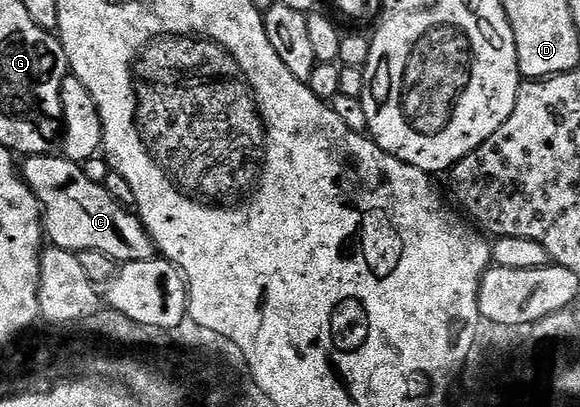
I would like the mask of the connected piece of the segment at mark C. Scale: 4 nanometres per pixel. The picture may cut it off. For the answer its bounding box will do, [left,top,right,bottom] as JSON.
[21,153,156,265]

